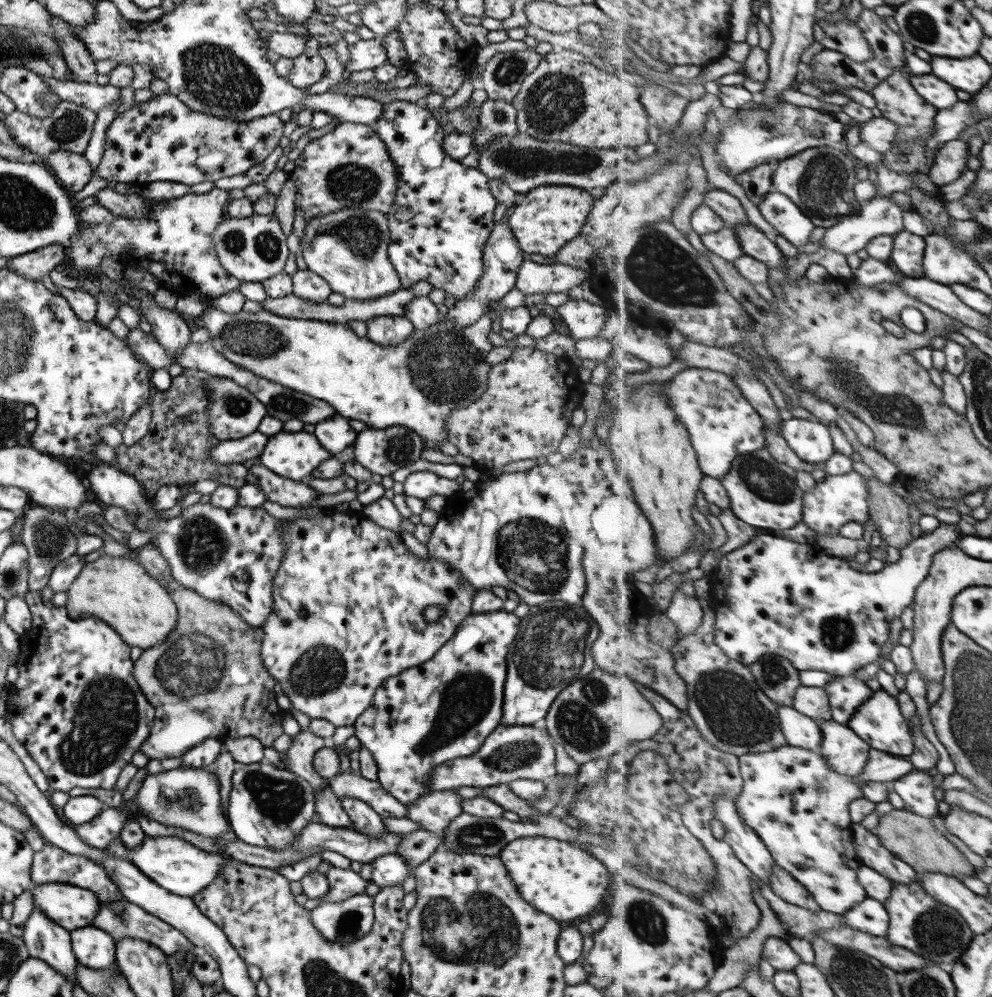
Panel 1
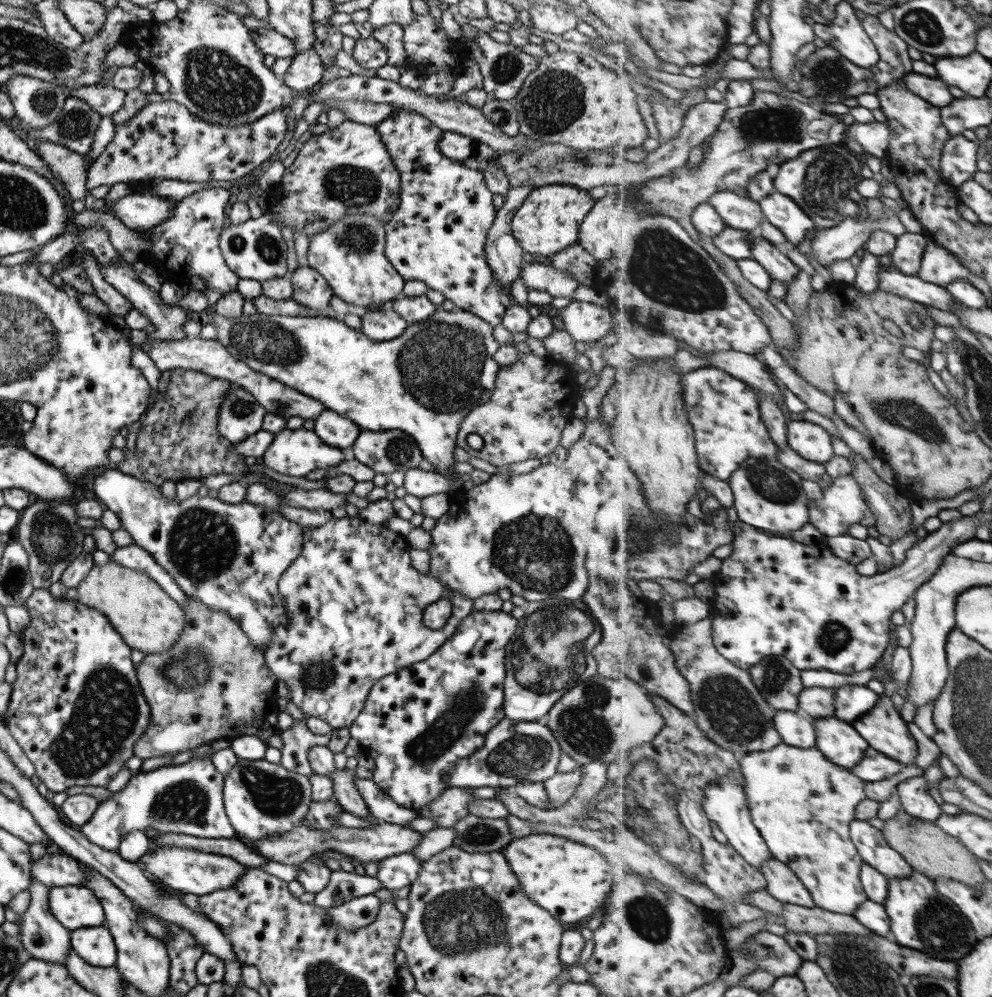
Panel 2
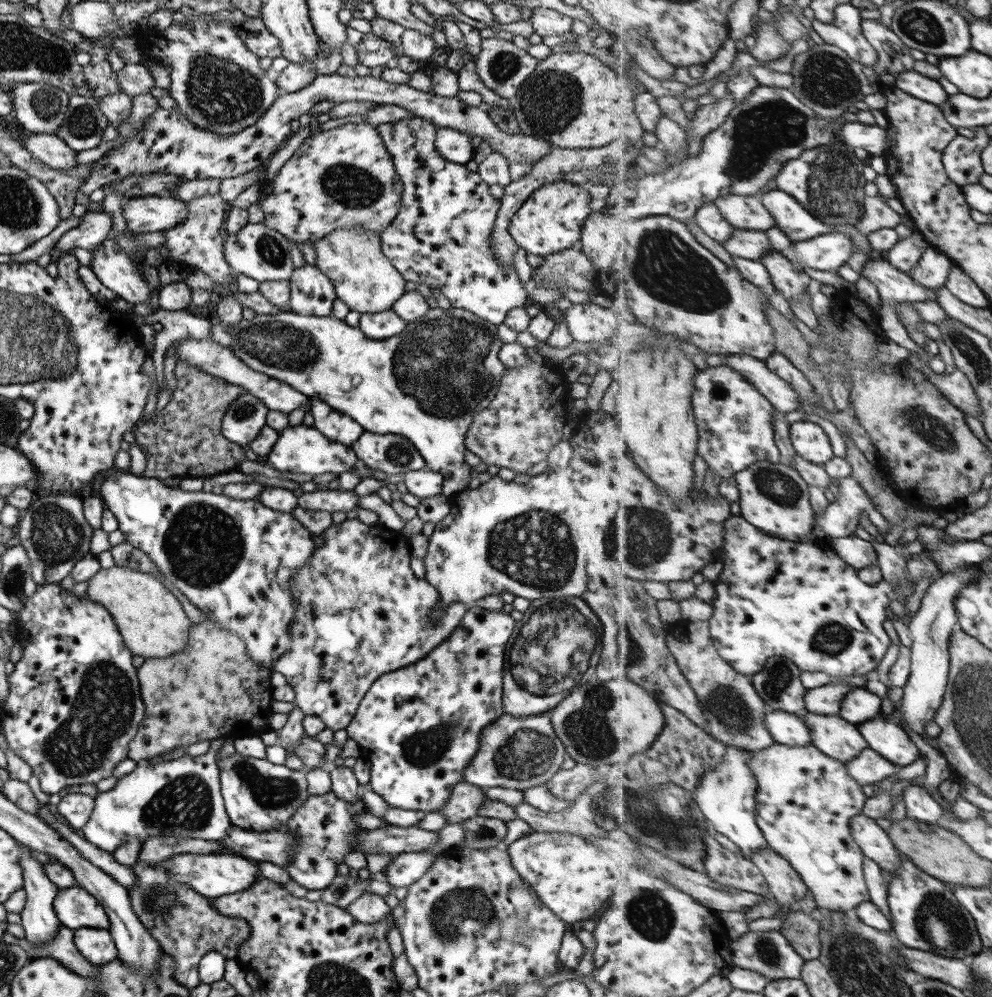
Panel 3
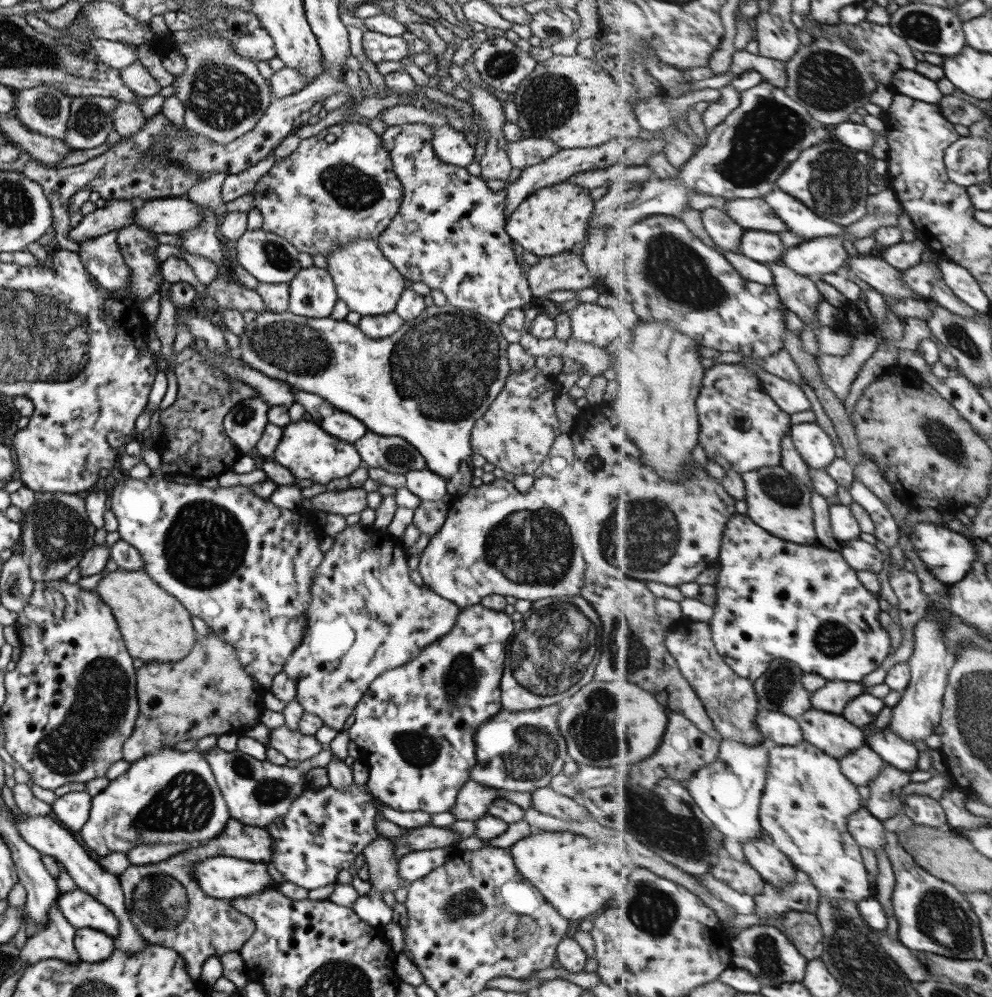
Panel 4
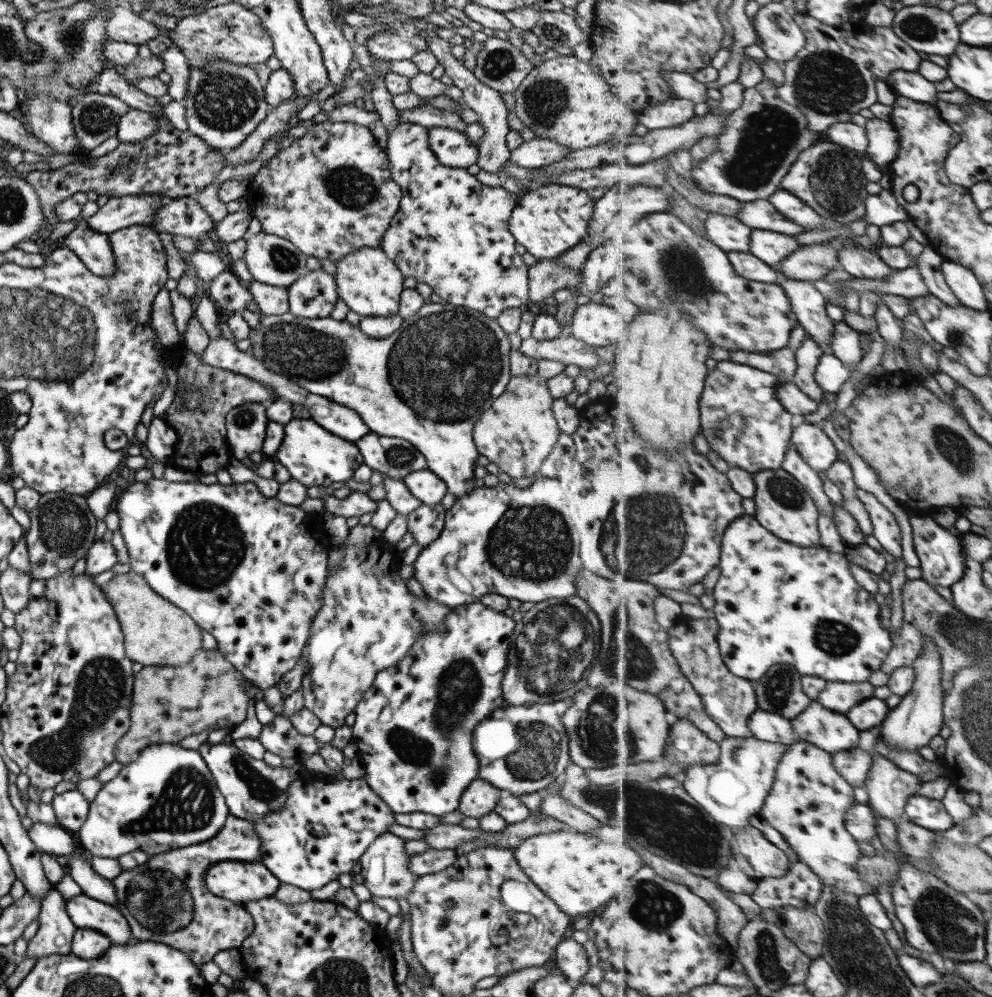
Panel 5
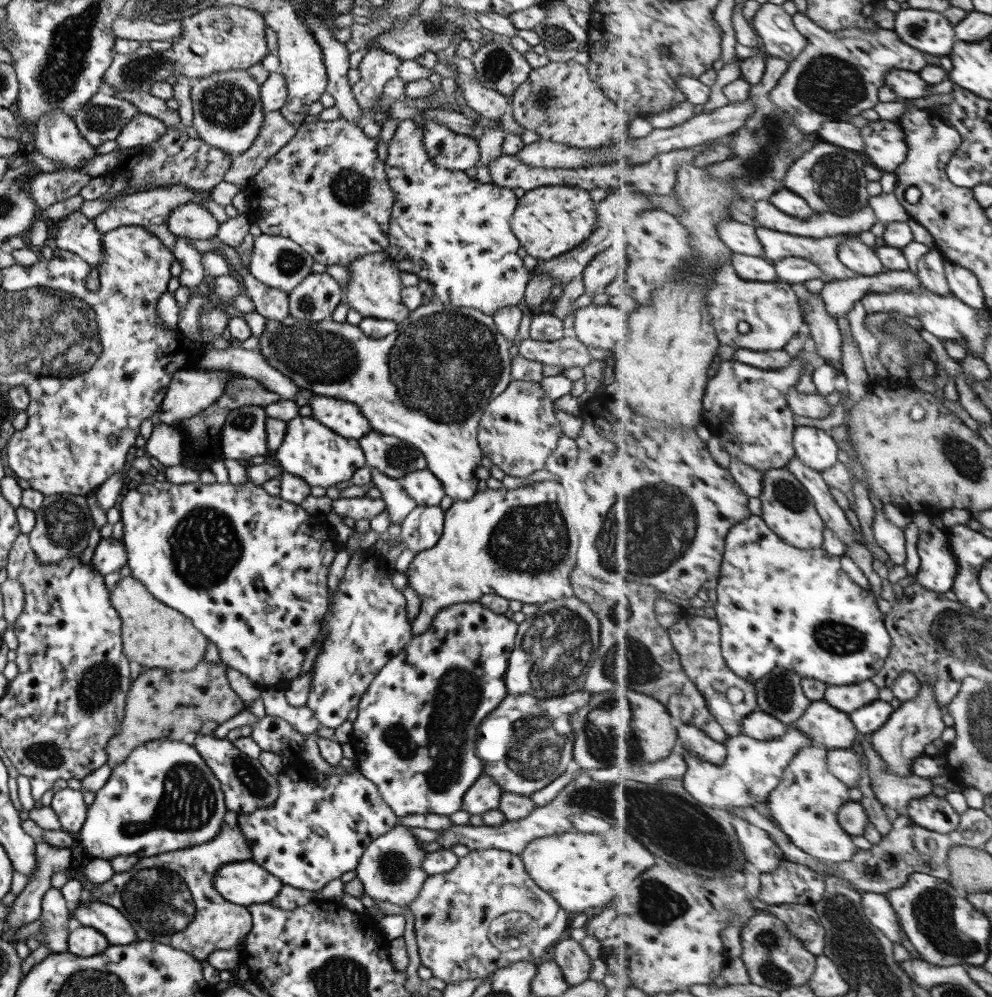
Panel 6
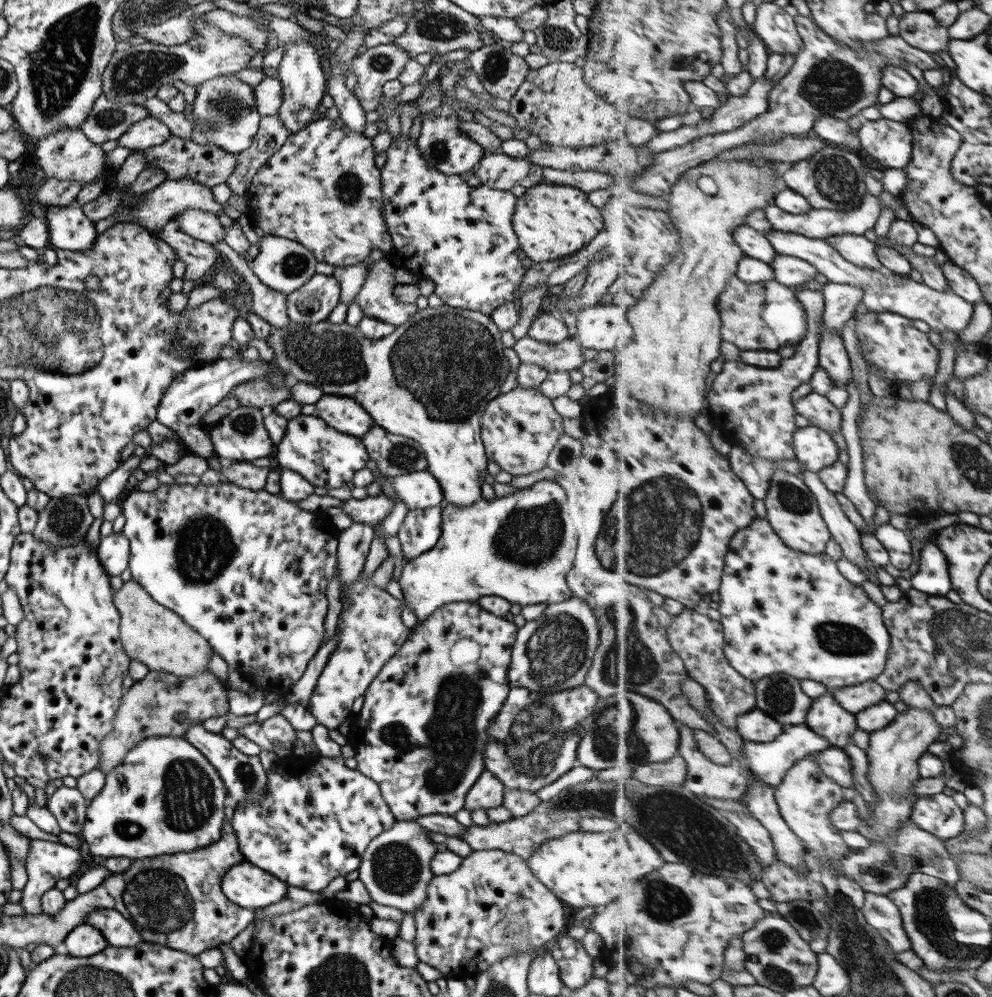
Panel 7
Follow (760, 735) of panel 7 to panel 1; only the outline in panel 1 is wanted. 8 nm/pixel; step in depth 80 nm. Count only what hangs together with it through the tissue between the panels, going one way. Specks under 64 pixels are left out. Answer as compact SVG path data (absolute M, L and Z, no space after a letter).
M779 706L778 717L789 745L819 752L822 748L823 731L818 721L791 706Z

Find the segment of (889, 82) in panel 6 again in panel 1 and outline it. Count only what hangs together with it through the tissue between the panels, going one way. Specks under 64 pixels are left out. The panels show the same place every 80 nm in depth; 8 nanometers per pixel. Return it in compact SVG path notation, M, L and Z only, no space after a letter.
M933 74L913 75L911 84L915 86L915 91L918 94L927 98L929 103L933 104L939 111L953 108L959 102L957 89Z

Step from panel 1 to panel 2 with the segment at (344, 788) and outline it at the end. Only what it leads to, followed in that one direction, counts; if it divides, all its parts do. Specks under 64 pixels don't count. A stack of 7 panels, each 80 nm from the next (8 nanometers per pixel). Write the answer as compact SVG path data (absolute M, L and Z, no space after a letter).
M354 777L354 785L368 814L377 822L385 822L405 827L407 822L416 817L416 811L403 808L391 801L385 792L381 792L372 779Z

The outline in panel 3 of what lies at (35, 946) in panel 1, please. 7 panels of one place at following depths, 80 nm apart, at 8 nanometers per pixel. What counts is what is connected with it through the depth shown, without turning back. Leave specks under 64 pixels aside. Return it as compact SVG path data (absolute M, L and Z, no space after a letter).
M19 845L18 863L21 867L21 874L23 879L22 889L25 891L25 904L19 913L21 926L24 930L24 939L34 947L42 947L52 941L56 933L58 924L60 923L55 916L52 902L58 891L58 886L55 886L50 881L49 877L45 876L42 864L35 861L33 855L28 847Z

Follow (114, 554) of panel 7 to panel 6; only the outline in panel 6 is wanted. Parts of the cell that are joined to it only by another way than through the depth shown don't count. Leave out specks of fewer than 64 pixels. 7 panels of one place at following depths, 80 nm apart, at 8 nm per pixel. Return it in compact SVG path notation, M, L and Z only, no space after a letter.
M100 539L93 551L91 562L93 570L97 570L100 575L117 572L126 565L125 548L122 540Z

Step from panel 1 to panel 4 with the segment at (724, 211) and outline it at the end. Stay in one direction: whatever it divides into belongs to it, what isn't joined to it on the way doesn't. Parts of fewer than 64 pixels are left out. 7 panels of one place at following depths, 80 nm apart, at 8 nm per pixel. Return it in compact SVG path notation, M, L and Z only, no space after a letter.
M764 198L727 201L725 212L746 230L766 230L774 233L788 231L786 222L778 217Z

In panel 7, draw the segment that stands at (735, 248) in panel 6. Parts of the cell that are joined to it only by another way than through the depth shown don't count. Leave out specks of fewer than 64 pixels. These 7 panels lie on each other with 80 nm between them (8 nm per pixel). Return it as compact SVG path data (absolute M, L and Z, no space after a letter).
M746 224L738 226L736 232L734 232L734 237L745 251L746 256L771 264L778 255L773 243L766 237L766 234L751 228L751 226Z

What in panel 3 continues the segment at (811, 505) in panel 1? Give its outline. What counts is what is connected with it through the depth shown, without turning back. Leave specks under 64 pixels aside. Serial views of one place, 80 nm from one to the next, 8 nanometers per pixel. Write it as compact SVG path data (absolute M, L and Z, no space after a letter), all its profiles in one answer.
M853 476L842 478L839 484L838 499L830 498L826 510L816 514L816 526L821 526L830 540L854 537L865 513L885 535L892 524L885 520L865 487Z

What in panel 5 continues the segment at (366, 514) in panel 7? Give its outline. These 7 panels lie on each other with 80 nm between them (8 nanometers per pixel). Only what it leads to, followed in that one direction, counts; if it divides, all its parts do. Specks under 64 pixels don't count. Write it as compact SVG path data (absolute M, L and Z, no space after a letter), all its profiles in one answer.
M353 490L343 499L334 495L324 494L321 499L325 511L343 518L361 517L363 514L373 514L377 508L376 501L369 499L365 493Z

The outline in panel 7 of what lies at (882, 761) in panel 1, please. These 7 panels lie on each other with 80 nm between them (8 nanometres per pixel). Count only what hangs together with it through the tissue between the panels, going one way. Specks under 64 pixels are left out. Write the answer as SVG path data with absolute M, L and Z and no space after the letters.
M839 747L821 751L816 758L820 769L841 786L854 787L853 765L850 756Z

